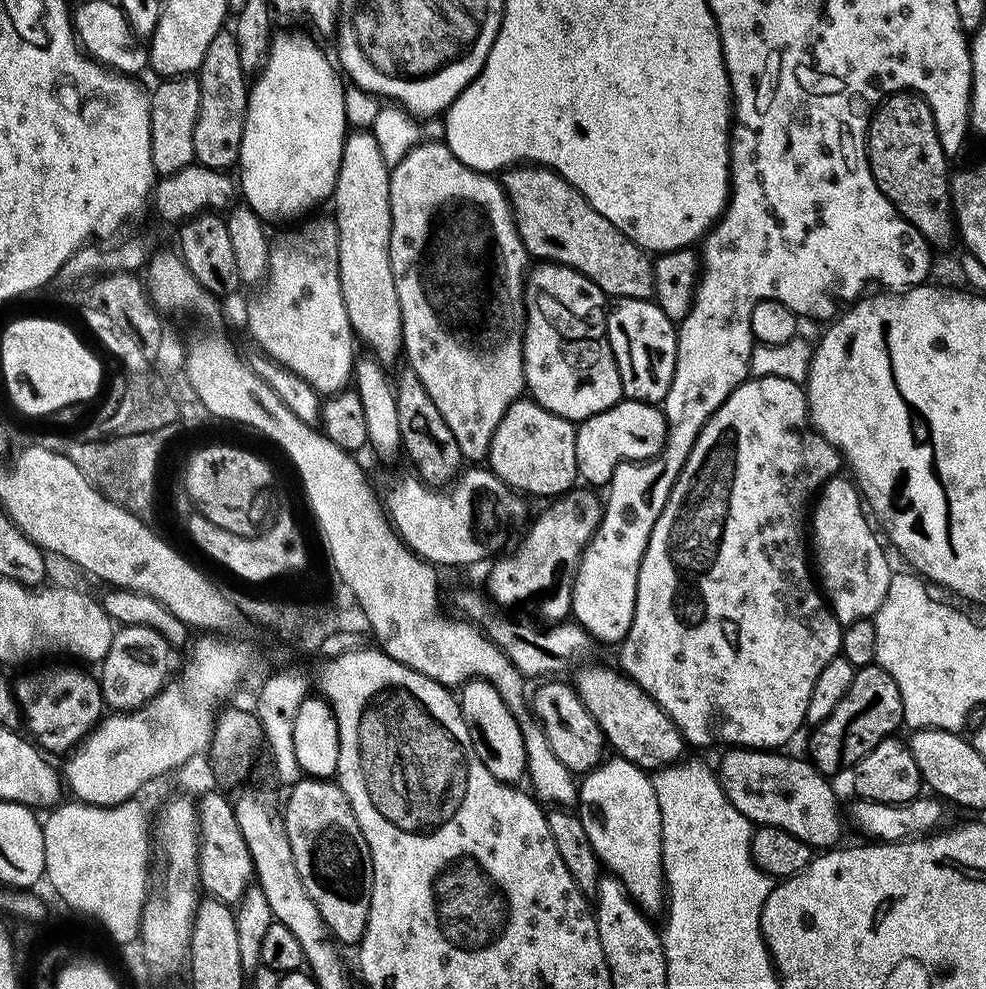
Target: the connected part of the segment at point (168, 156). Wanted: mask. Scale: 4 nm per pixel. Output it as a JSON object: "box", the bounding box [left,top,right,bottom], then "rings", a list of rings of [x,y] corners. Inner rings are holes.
{"box":[150,75,200,177],"rings":[[[195,75],[169,76],[150,92],[150,158],[157,177],[169,176],[195,161],[194,122],[198,122],[200,87]]]}

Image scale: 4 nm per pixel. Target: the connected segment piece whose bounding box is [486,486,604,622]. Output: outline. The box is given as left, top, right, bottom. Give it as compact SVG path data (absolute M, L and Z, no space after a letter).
M576 486L563 496L555 497L549 503L552 505L529 526L516 552L502 557L489 570L486 592L493 605L501 604L504 607L501 609L508 610L511 604L532 600L548 588L540 604L541 614L548 622L564 622L572 616L572 577L604 513L601 497L596 497L592 492L595 491L591 487Z

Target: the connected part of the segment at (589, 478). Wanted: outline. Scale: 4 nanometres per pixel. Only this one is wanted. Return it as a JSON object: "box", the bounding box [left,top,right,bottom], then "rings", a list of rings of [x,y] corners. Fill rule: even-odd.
{"box":[576,399,668,486],"rings":[[[621,399],[612,408],[594,414],[576,430],[576,471],[579,479],[588,486],[607,485],[614,470],[623,460],[649,460],[664,445],[668,423],[657,405],[641,400]]]}

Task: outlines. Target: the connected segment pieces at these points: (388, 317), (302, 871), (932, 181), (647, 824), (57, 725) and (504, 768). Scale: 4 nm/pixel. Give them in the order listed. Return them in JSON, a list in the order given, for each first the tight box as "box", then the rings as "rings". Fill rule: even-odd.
[{"box":[334,131,404,366],"rings":[[[349,131],[344,138],[334,193],[338,278],[342,282],[342,302],[346,302],[346,314],[355,339],[363,347],[365,344],[375,360],[385,366],[401,359],[404,347],[398,286],[394,286],[394,270],[390,266],[389,175],[390,168],[383,161],[372,131]]]},{"box":[282,778,374,945],"rings":[[[302,778],[297,784],[291,785],[287,792],[288,801],[285,804],[283,801],[282,815],[286,838],[290,838],[290,850],[294,850],[294,866],[298,866],[298,878],[302,878],[306,894],[310,894],[314,906],[318,906],[318,914],[322,914],[324,924],[333,937],[341,945],[359,945],[366,930],[366,918],[370,914],[370,890],[374,870],[370,846],[366,846],[366,838],[362,838],[358,818],[354,818],[354,810],[339,783],[331,779]]]},{"box":[868,91,954,250],"rings":[[[910,91],[894,92],[884,97],[872,113],[868,122],[868,165],[874,174],[874,182],[878,182],[878,190],[886,194],[886,198],[898,210],[918,234],[922,234],[933,249],[939,250],[954,240],[954,213],[952,211],[952,189],[950,187],[950,171],[946,149],[938,138],[938,130],[934,122],[934,114],[924,97]]]},{"box":[578,760,666,914],"rings":[[[610,760],[601,762],[579,781],[578,815],[601,865],[622,882],[641,912],[653,914],[666,904],[662,810],[658,810],[658,798],[649,773],[625,760]]]},{"box":[12,664,106,754],"rings":[[[64,664],[57,668],[36,668],[18,677],[12,684],[12,693],[20,707],[23,727],[32,731],[31,739],[48,754],[71,752],[100,723],[106,708],[99,679],[93,673],[91,676]]]},{"box":[458,680,528,785],"rings":[[[470,680],[458,692],[460,713],[468,727],[470,742],[474,746],[474,754],[482,758],[482,766],[494,774],[504,784],[515,785],[516,780],[523,781],[526,776],[528,759],[526,746],[522,738],[520,723],[516,715],[502,702],[498,690],[488,680]]]}]

